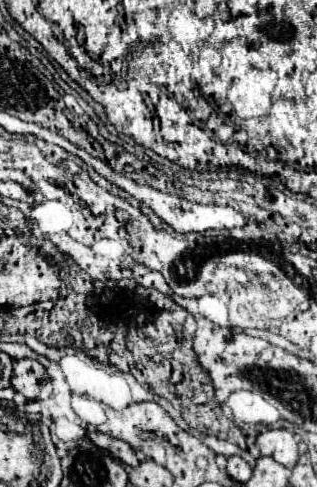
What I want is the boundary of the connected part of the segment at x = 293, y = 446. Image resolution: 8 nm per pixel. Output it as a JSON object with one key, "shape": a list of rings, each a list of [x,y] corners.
{"shape":[[[285,428],[261,432],[257,436],[257,446],[263,456],[271,456],[287,468],[293,468],[299,458],[299,444],[295,440],[295,434]]]}

